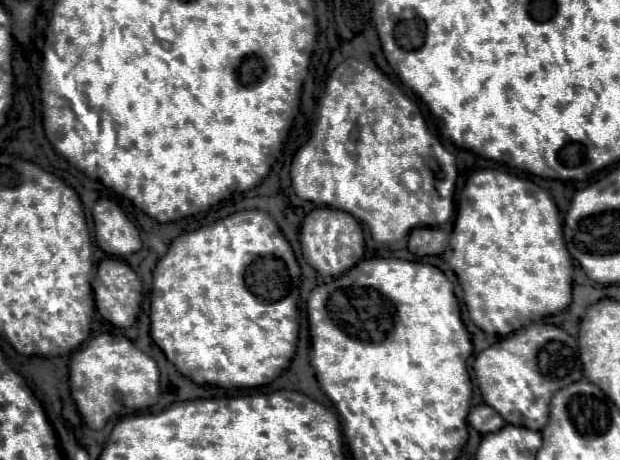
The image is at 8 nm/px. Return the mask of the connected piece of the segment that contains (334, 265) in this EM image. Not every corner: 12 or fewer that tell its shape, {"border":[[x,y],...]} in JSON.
{"border":[[316,207],[304,217],[300,245],[308,265],[332,277],[364,255],[350,213]]}

